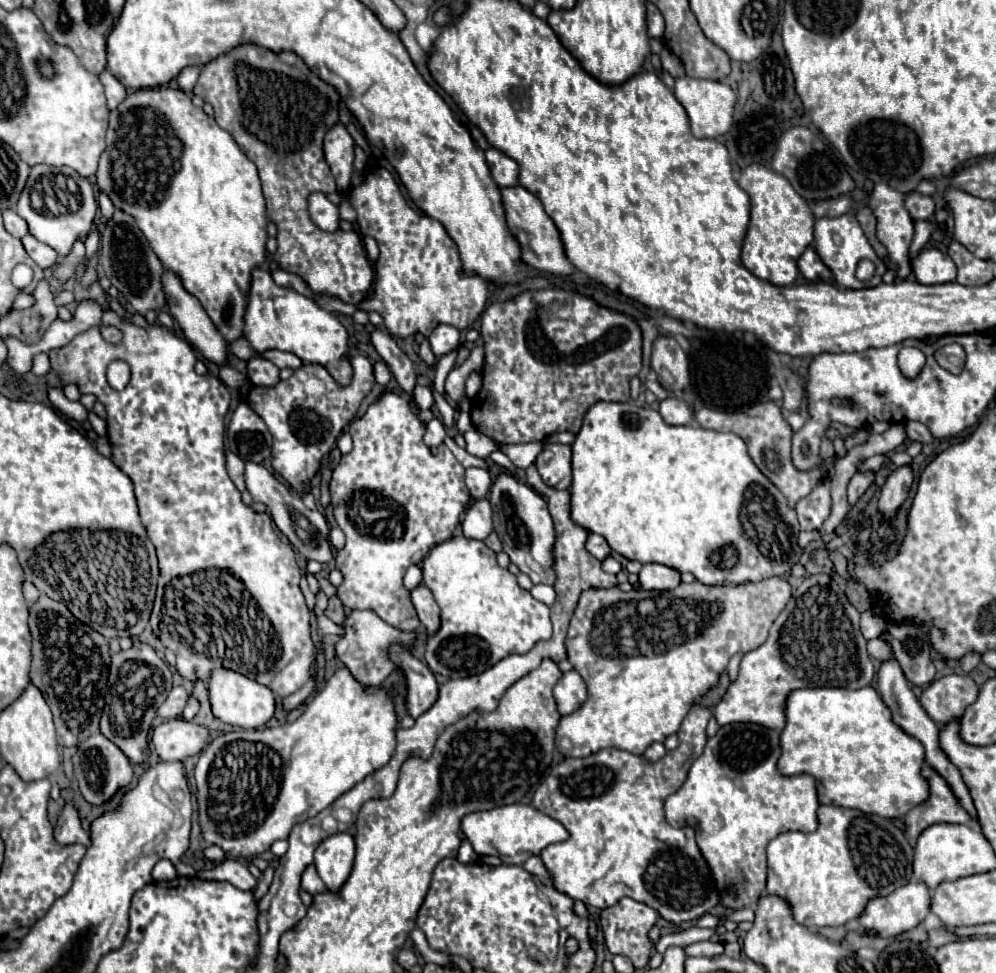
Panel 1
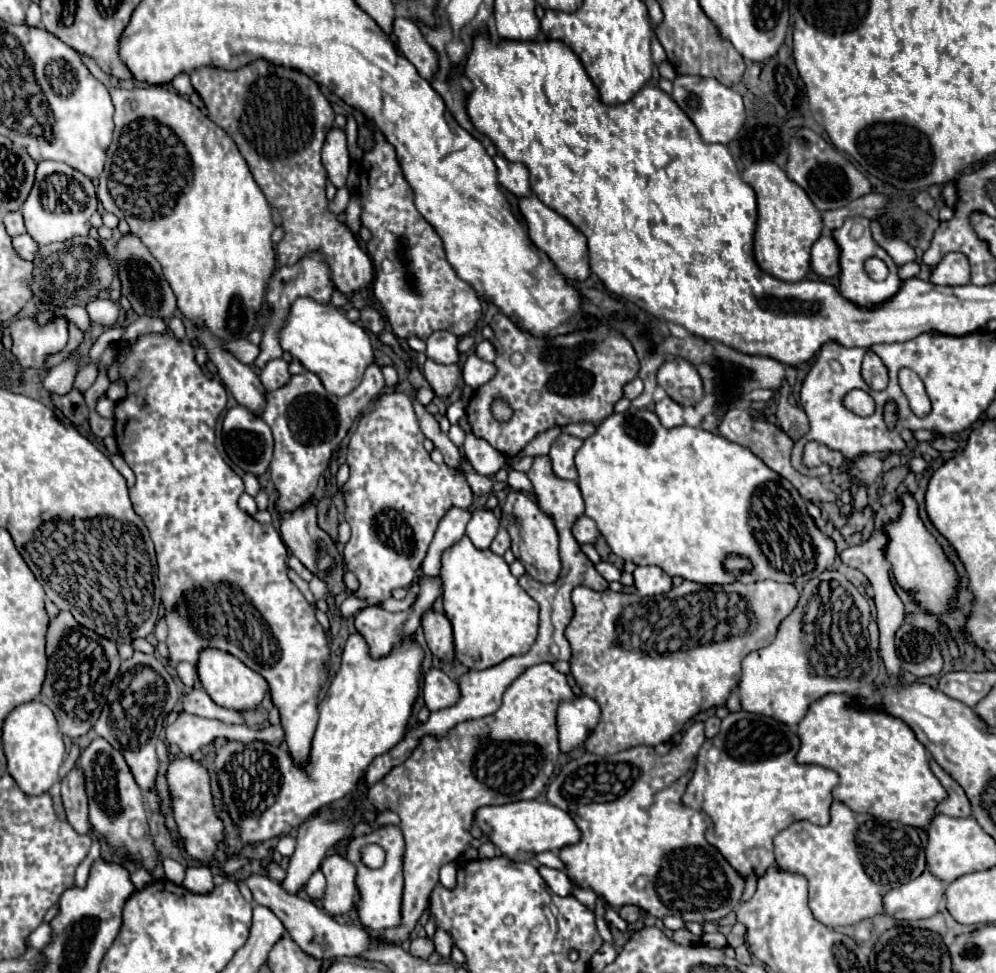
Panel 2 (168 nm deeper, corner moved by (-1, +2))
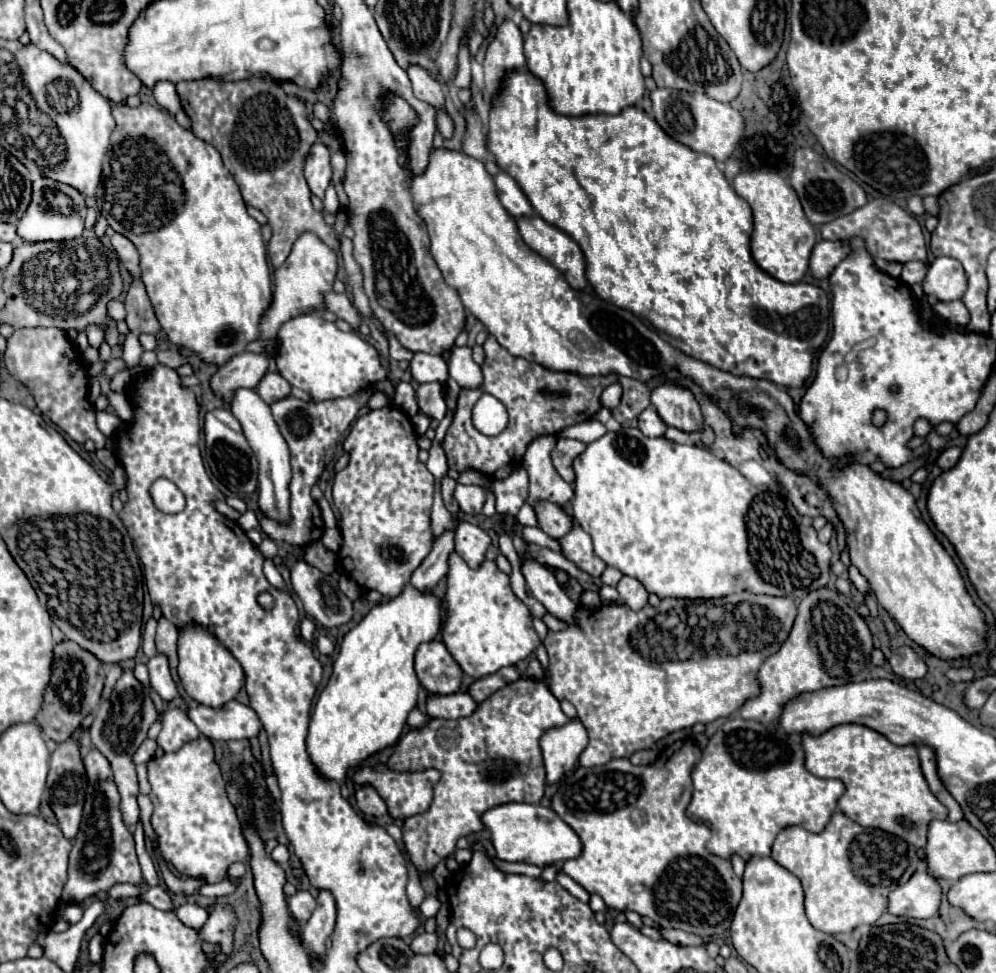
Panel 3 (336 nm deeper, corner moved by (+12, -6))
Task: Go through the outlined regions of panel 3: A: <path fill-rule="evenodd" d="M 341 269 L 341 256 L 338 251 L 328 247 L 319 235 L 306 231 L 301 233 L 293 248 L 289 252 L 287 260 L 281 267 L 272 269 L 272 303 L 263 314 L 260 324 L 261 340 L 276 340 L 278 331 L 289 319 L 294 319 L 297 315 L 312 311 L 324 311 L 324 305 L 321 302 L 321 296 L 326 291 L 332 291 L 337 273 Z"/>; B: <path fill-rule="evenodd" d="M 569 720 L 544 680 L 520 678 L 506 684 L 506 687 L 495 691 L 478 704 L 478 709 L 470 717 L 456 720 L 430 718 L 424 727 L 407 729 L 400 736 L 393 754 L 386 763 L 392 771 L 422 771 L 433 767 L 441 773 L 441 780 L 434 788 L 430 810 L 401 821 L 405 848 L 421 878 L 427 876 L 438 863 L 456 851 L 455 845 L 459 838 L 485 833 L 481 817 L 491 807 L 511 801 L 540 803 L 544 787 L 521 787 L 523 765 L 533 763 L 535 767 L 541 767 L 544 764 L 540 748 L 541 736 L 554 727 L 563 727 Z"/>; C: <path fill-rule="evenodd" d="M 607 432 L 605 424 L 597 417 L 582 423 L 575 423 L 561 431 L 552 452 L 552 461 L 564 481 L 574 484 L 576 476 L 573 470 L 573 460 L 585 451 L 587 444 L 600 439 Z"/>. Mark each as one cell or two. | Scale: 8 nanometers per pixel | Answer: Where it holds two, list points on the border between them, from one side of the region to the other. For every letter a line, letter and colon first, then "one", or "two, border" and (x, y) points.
A: one
B: one
C: two, border (559, 435), (582, 440), (586, 444)

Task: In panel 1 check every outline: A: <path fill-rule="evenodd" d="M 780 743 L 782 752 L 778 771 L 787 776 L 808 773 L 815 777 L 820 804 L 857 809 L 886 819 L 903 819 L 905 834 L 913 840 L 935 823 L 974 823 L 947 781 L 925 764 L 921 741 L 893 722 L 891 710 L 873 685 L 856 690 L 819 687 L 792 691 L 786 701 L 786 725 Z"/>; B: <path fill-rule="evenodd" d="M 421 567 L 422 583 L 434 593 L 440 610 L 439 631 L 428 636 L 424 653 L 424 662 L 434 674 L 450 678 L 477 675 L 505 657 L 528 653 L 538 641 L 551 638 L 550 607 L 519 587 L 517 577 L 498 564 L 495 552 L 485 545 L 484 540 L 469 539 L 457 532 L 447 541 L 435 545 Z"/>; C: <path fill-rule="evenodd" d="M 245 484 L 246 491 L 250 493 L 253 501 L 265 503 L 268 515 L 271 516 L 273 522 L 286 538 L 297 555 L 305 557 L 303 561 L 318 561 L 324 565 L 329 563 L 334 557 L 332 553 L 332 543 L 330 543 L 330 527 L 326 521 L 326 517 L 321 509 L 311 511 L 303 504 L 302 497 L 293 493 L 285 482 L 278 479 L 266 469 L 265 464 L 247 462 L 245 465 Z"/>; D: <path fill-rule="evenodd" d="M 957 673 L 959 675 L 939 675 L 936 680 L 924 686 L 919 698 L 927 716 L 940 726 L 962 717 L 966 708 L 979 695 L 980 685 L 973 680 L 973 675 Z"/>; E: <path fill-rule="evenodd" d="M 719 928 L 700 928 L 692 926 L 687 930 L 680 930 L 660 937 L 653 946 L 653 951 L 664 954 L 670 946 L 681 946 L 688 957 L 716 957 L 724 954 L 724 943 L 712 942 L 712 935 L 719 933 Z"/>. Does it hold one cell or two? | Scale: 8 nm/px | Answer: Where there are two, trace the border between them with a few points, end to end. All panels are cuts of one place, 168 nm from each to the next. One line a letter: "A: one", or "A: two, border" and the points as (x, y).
A: two, border (924, 763), (921, 767), (921, 773), (928, 783), (928, 797), (916, 804), (902, 818)
B: one
C: one
D: one
E: two, border (709, 940), (691, 942), (682, 947)

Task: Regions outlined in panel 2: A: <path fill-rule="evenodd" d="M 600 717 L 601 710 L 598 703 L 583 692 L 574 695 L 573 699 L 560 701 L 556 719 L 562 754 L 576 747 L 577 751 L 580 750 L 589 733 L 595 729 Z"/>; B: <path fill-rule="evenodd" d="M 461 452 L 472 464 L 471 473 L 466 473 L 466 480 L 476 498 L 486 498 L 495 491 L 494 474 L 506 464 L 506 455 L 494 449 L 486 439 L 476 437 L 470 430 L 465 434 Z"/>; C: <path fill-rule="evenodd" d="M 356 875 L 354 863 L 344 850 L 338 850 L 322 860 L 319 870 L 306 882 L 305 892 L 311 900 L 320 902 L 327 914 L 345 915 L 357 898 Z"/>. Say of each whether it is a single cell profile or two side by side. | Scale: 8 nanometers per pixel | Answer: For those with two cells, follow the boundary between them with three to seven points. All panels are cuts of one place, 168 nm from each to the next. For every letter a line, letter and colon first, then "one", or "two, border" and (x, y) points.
A: one
B: two, border (472, 470), (486, 474), (493, 480)
C: two, border (319, 869), (326, 881), (321, 901)

